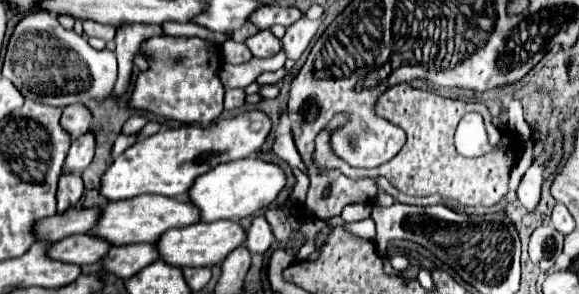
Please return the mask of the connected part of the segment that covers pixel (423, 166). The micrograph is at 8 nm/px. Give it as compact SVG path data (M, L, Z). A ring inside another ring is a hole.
M400 83L396 87L390 87L386 93L382 93L378 97L374 111L378 117L390 121L392 125L402 127L406 137L408 137L406 145L400 149L400 153L396 157L392 157L392 161L388 161L376 169L350 169L344 161L340 161L338 157L332 155L332 149L328 145L328 135L330 135L330 129L336 127L336 121L328 127L328 133L324 131L316 137L316 161L320 161L320 165L340 169L348 177L370 177L370 175L380 177L382 175L396 189L400 189L402 193L412 195L412 197L426 197L426 195L438 193L442 197L458 201L460 205L492 207L492 205L500 203L504 199L504 195L508 193L510 169L512 169L514 159L520 151L518 141L508 145L506 149L496 149L496 151L484 153L484 155L474 157L474 159L462 157L454 147L456 125L462 119L462 115L470 113L470 111L476 111L484 117L490 145L498 143L502 133L492 125L490 113L488 113L484 103L464 103L464 101L444 99L440 95L414 89L408 83Z

